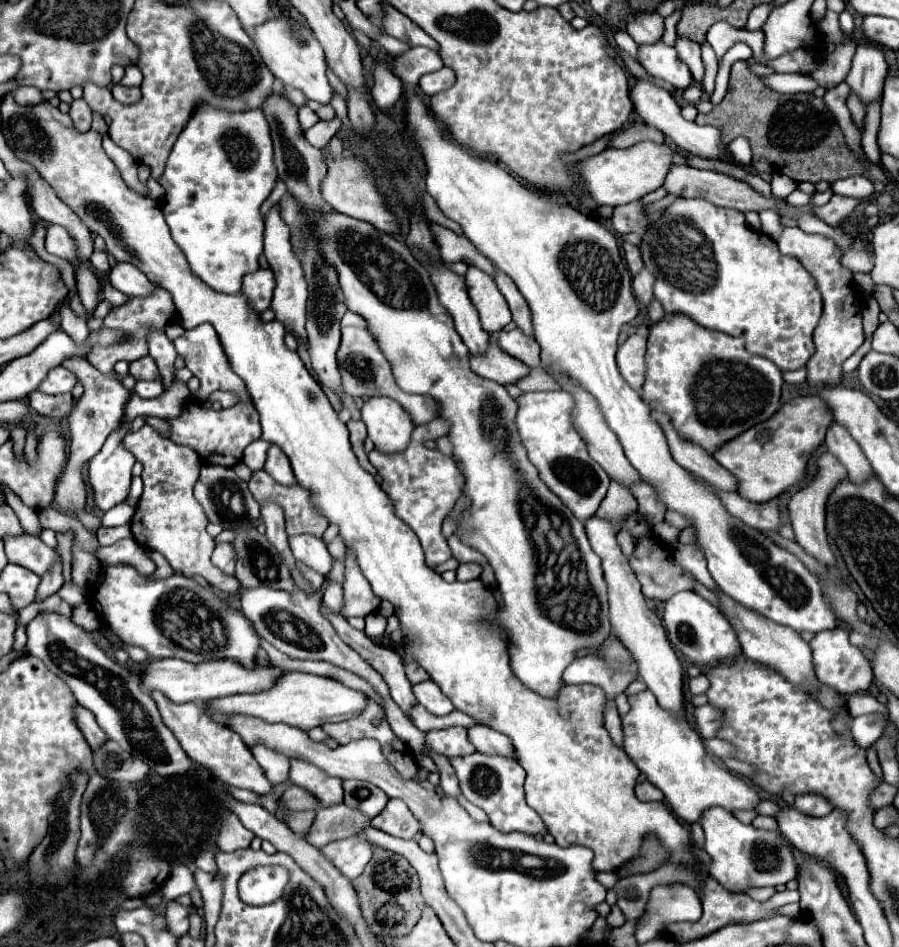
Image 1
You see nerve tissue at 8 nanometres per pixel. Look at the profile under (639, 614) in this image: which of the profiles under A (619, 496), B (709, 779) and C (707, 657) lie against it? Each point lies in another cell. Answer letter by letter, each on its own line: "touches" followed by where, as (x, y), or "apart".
A: touches (606, 519)
B: touches (661, 706)
C: touches (667, 637)

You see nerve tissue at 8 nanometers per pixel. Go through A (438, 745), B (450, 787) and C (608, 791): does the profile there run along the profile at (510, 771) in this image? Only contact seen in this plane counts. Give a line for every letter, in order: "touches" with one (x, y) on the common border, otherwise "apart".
A: touches (462, 755)
B: touches (456, 777)
C: touches (525, 797)

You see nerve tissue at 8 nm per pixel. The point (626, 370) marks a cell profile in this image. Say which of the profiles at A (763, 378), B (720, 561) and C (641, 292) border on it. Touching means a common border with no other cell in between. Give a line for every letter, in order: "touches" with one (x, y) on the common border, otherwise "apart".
A: touches (644, 363)
B: touches (621, 374)
C: apart

